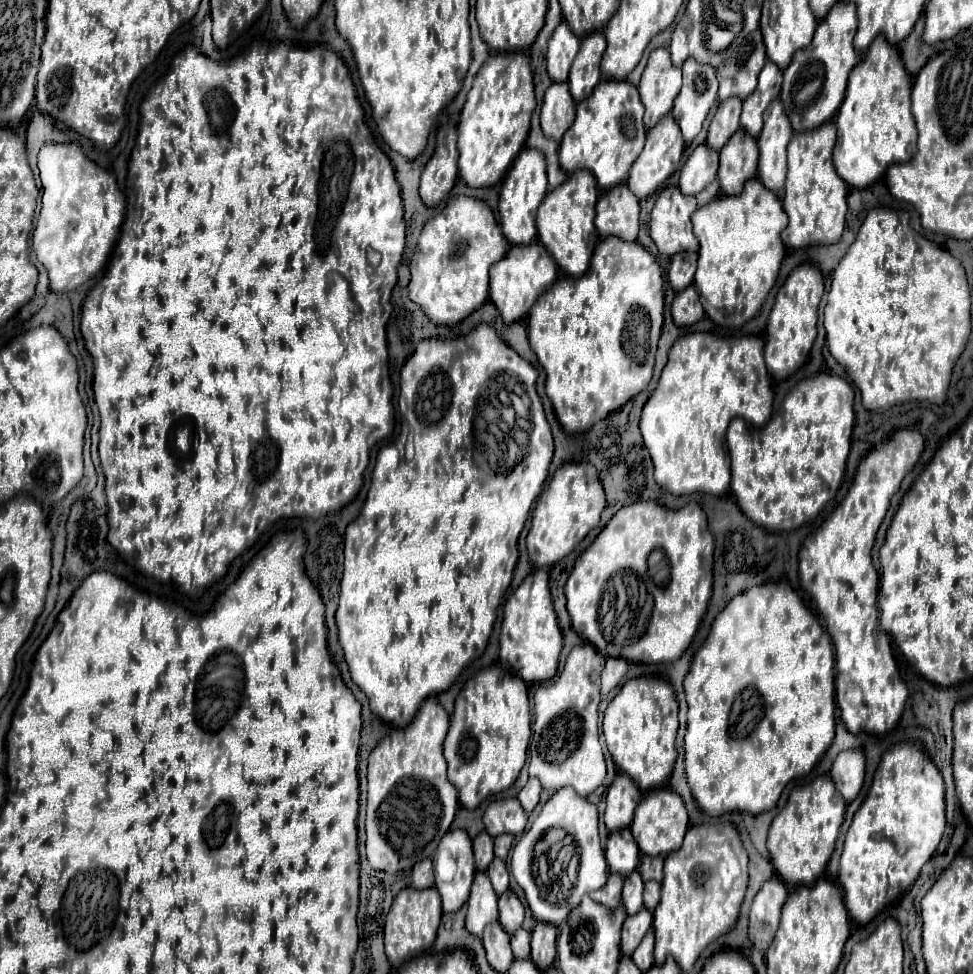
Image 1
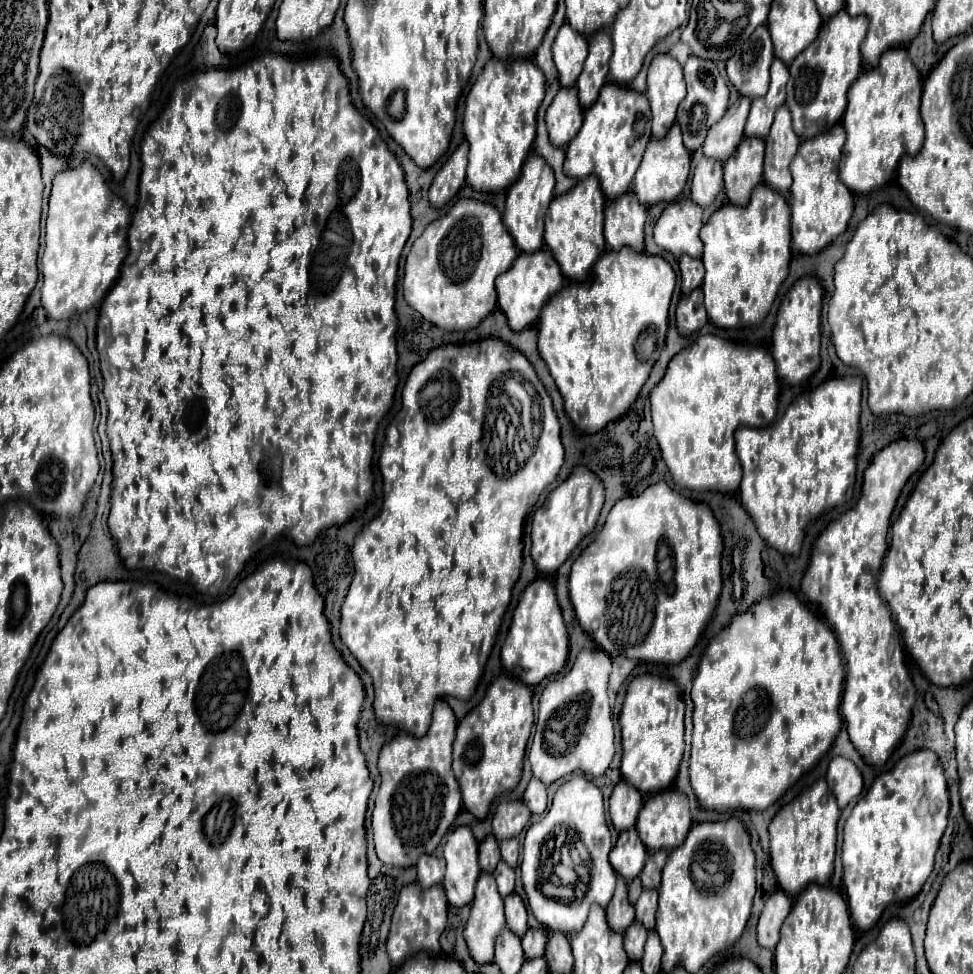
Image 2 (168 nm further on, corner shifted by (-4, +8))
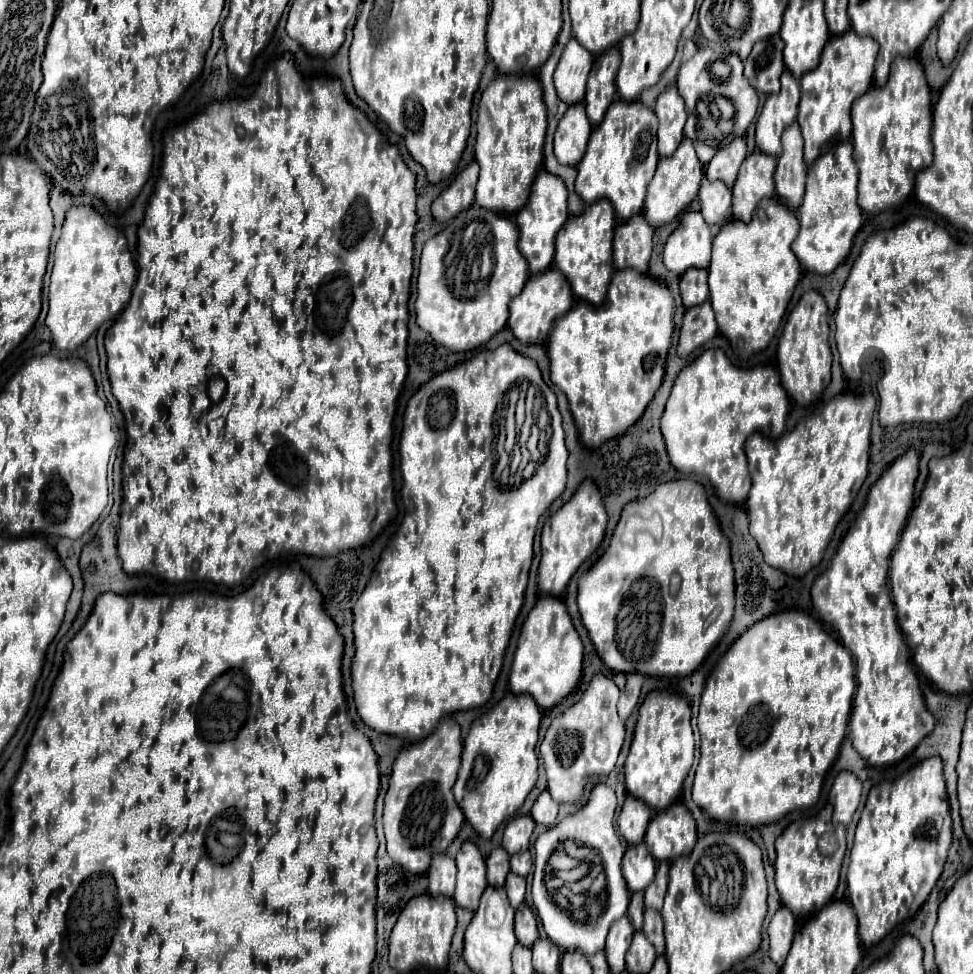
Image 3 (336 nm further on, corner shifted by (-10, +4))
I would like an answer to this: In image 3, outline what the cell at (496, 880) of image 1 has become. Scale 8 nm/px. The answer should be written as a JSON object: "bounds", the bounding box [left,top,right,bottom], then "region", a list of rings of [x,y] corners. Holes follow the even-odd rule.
{"bounds":[504,873,526,909],"region":[[[510,873],[506,877],[506,885],[504,885],[506,893],[508,893],[508,899],[510,903],[514,905],[514,909],[524,901],[524,893],[526,893],[526,879],[520,877],[520,875],[514,875]]]}

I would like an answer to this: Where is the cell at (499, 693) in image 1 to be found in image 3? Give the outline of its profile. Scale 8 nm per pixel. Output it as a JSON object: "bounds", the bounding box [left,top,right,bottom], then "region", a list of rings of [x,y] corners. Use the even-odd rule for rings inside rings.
{"bounds":[454,693,540,839],"region":[[[508,693],[492,711],[472,723],[470,733],[464,739],[462,767],[458,771],[454,795],[466,821],[484,839],[490,839],[498,825],[522,807],[536,783],[538,759],[534,747],[538,741],[540,719],[540,707],[530,695]]]}

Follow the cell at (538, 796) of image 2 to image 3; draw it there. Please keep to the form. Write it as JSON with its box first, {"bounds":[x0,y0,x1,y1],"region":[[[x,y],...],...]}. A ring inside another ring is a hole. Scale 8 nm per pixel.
{"bounds":[532,791,558,825],"region":[[[542,791],[532,807],[532,817],[536,823],[540,825],[554,825],[556,823],[556,815],[558,815],[558,803],[550,797],[548,791]]]}

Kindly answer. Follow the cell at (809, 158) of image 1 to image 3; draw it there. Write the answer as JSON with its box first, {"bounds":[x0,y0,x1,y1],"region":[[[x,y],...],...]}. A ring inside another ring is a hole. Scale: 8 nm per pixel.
{"bounds":[792,141,864,275],"region":[[[844,141],[836,147],[828,149],[822,157],[808,167],[806,177],[806,193],[804,201],[798,209],[800,233],[792,245],[794,255],[802,263],[804,269],[828,275],[832,273],[850,253],[852,239],[864,225],[864,214],[858,209],[856,201],[856,185],[858,185],[858,169],[852,159],[852,143]]]}

